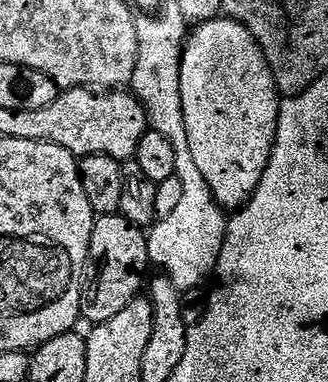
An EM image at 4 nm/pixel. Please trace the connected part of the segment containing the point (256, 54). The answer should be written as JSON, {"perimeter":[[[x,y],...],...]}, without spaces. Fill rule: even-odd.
{"perimeter":[[[230,18],[222,19],[198,21],[194,25],[196,28],[186,33],[183,57],[179,59],[179,90],[181,110],[186,117],[185,138],[189,154],[193,156],[193,166],[201,172],[201,178],[205,180],[205,186],[211,191],[216,204],[223,210],[234,210],[251,196],[265,170],[273,146],[281,100],[258,42],[243,24]]]}

